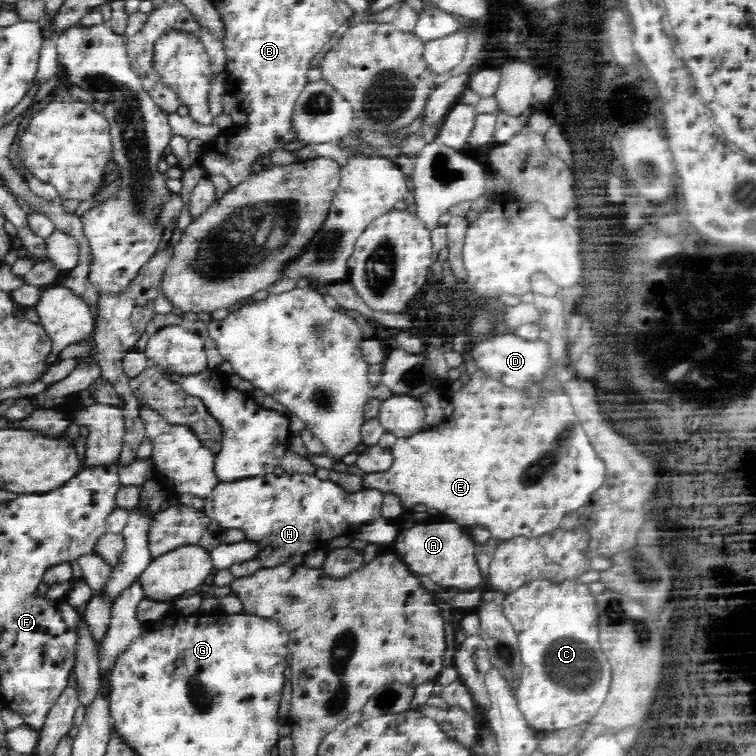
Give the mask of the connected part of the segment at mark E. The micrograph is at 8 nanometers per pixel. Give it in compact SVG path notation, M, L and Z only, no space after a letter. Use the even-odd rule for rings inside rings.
M476 370L470 376L470 380L463 384L460 390L455 391L450 396L449 401L452 403L453 412L442 421L439 425L433 426L427 431L420 431L410 437L399 437L396 444L392 445L390 451L393 456L393 463L386 472L378 472L377 474L363 474L362 480L364 488L376 488L384 495L394 494L402 501L403 508L408 509L416 504L424 504L428 508L436 508L442 514L450 516L449 520L463 528L473 524L480 524L490 531L495 539L501 541L510 540L515 536L539 537L560 526L562 518L570 511L581 511L584 503L588 502L588 497L604 482L605 466L600 457L596 456L587 434L581 427L580 420L576 420L576 412L572 412L572 404L568 404L569 396L558 396L558 394L550 394L550 392L539 392L539 388L532 388L530 396L518 392L514 388L508 388L486 376L483 372ZM548 394L546 398L540 402L540 396Z

